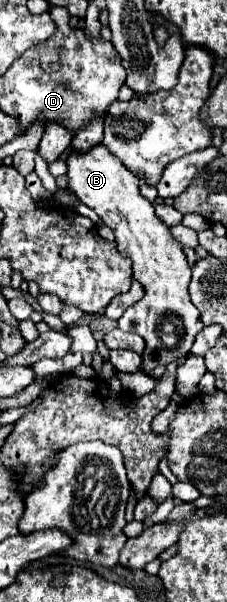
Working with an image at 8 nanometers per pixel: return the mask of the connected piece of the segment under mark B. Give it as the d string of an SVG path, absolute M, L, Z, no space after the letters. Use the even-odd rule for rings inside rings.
M103 144L85 154L73 150L73 154L67 158L67 166L69 190L83 204L95 210L103 224L115 232L119 252L131 260L133 278L141 282L145 290L143 298L119 318L119 328L123 332L137 332L143 336L145 370L167 366L167 362L177 362L177 358L189 354L195 334L203 328L199 312L189 300L187 286L191 280L191 266L187 264L183 248L173 238L169 226L155 216L153 204L141 196L135 174L131 174Z

